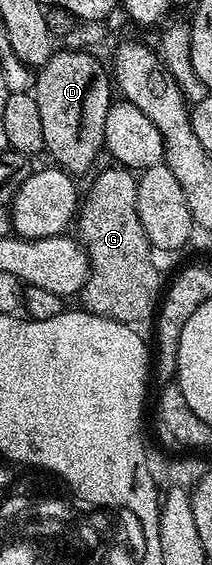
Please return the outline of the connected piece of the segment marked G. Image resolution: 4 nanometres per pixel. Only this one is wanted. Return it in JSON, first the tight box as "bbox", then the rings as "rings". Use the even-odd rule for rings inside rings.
{"bbox":[77,165,161,325],"rings":[[[110,165],[91,183],[91,188],[85,191],[81,206],[77,212],[77,238],[83,244],[87,253],[87,262],[91,271],[81,292],[82,310],[112,319],[118,323],[140,325],[156,314],[161,302],[161,283],[159,287],[159,267],[155,264],[156,256],[150,241],[145,237],[145,229],[141,229],[141,217],[137,217],[137,185],[139,180],[136,172],[122,166]]]}

